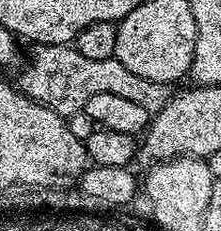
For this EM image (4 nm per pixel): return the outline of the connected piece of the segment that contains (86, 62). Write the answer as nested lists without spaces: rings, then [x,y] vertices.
[[[38,43],[31,48],[28,64],[21,66],[18,90],[34,102],[50,108],[54,113],[65,117],[83,111],[86,101],[97,93],[115,93],[129,101],[142,105],[150,113],[161,111],[174,91],[169,84],[150,81],[130,72],[115,57],[106,61],[94,61],[91,57],[82,57],[74,45],[67,43]]]

